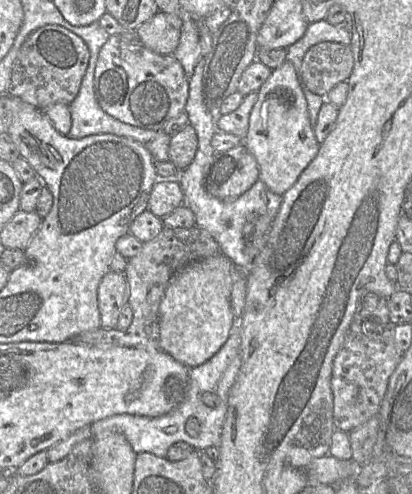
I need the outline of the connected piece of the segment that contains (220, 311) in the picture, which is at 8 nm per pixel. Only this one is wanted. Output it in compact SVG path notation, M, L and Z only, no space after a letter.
M226 255L207 257L190 262L170 279L159 307L160 349L189 368L202 365L212 358L227 341L234 324L231 307L233 262Z

